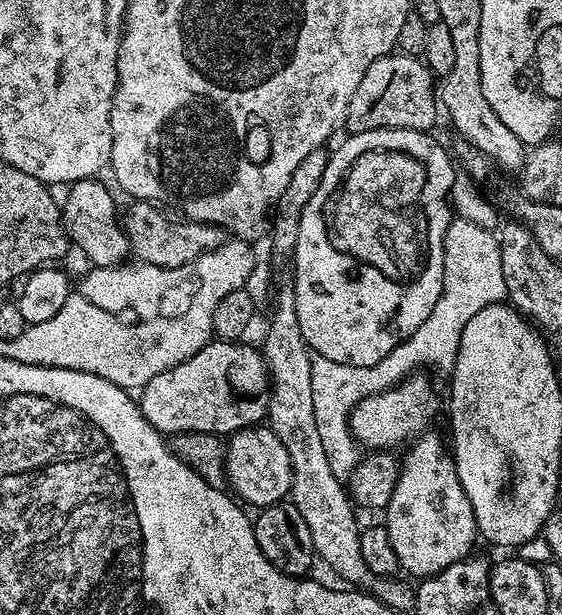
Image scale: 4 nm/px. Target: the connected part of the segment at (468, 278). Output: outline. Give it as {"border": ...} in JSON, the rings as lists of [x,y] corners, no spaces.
{"border":[[[461,217],[451,218],[444,233],[442,292],[436,305],[432,305],[432,313],[428,313],[424,325],[420,325],[416,333],[396,345],[384,361],[376,361],[376,365],[367,367],[340,365],[336,361],[328,361],[328,357],[311,354],[312,409],[316,409],[316,430],[320,433],[324,453],[328,453],[328,465],[332,465],[332,473],[336,473],[338,479],[345,480],[360,458],[360,444],[350,431],[350,412],[360,400],[387,391],[419,369],[453,368],[464,325],[468,325],[480,309],[506,299],[504,265],[500,265],[498,241],[499,236],[489,227],[481,227]]]}

